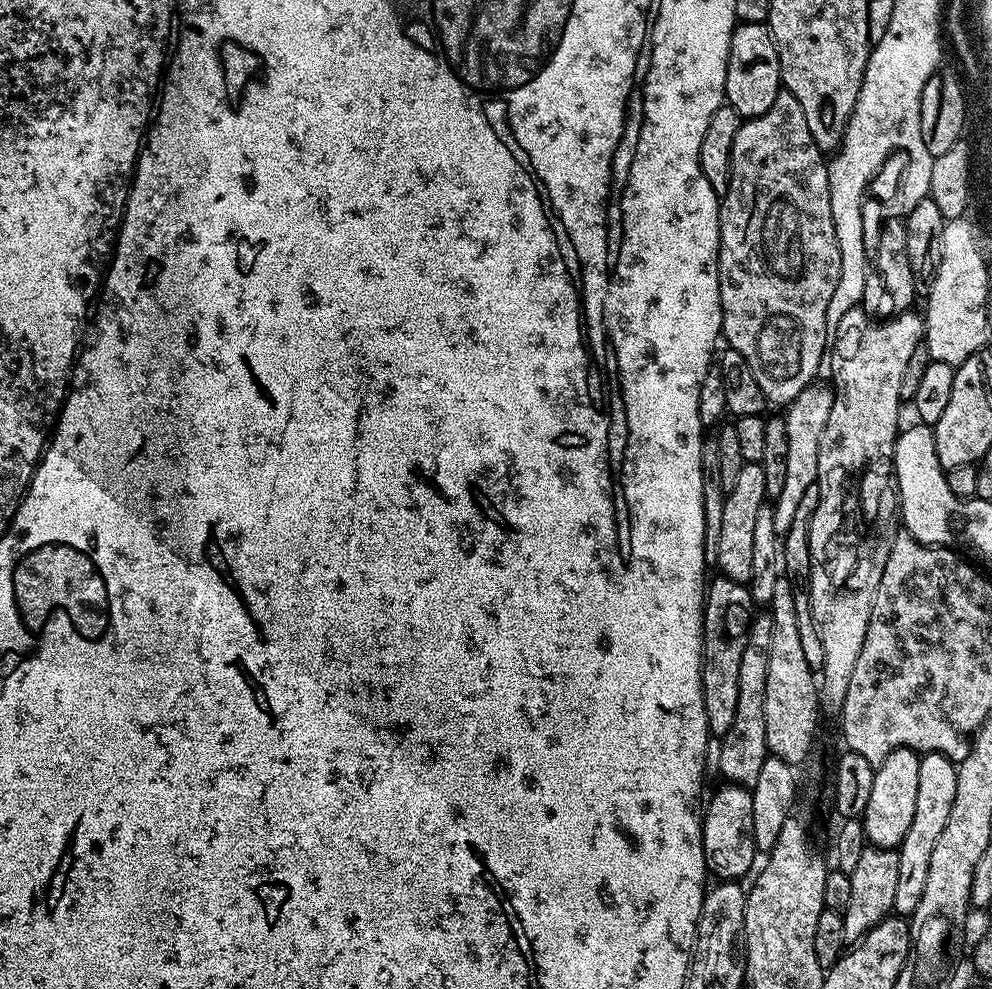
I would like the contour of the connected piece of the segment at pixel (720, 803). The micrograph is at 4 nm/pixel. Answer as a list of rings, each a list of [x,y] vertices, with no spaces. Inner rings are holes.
[[[727,782],[721,785],[709,800],[707,797],[702,812],[704,863],[713,877],[716,875],[721,881],[739,881],[742,878],[740,876],[753,871],[752,863],[758,857],[754,842],[754,802],[751,791],[745,785]]]

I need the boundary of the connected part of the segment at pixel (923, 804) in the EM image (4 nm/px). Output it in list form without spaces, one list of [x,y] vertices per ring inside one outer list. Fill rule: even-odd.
[[[926,752],[920,757],[914,818],[898,849],[898,883],[894,893],[894,912],[897,916],[910,918],[914,910],[918,910],[918,902],[922,902],[922,890],[926,890],[926,877],[930,871],[930,854],[934,854],[934,845],[950,818],[950,806],[954,806],[954,793],[958,791],[956,769],[954,761],[937,752]]]

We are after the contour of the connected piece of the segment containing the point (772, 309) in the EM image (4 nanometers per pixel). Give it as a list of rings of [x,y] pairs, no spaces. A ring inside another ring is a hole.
[[[780,91],[774,98],[774,106],[766,110],[766,114],[745,119],[741,123],[732,147],[732,173],[728,179],[728,188],[720,200],[720,305],[722,306],[723,339],[727,347],[738,350],[744,361],[750,366],[754,378],[758,378],[758,386],[762,386],[765,401],[781,406],[792,403],[802,390],[817,379],[816,371],[820,363],[825,363],[826,349],[830,344],[830,325],[828,311],[830,297],[834,294],[834,286],[838,286],[840,277],[840,247],[834,230],[834,218],[830,206],[830,186],[828,185],[828,165],[825,153],[814,142],[810,134],[810,126],[806,122],[806,114],[802,114],[802,106],[798,106],[798,98],[794,94]]]

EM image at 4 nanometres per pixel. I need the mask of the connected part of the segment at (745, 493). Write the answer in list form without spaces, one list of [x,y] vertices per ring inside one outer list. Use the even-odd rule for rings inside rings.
[[[745,464],[732,488],[727,489],[722,506],[722,531],[718,538],[718,554],[714,564],[718,566],[719,575],[730,578],[739,584],[747,584],[754,574],[752,569],[754,547],[754,525],[758,519],[758,510],[766,507],[768,500],[766,490],[766,477],[763,466],[758,464]]]

